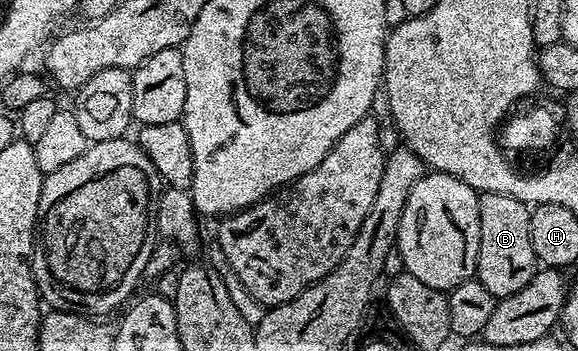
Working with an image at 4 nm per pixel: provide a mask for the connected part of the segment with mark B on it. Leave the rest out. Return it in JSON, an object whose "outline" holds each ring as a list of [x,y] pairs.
{"outline":[[[479,194],[479,250],[475,271],[477,280],[496,299],[508,297],[525,287],[537,271],[533,239],[529,235],[531,209],[509,195]]]}

